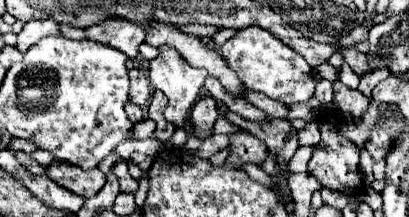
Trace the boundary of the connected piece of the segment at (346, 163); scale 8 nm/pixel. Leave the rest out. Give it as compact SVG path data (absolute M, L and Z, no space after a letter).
M327 117L321 125L321 143L317 145L317 151L313 153L309 161L309 173L317 177L317 181L333 191L339 191L343 195L359 195L363 185L361 173L359 173L359 147L351 143L349 139L337 135L331 127L337 127L337 117Z

